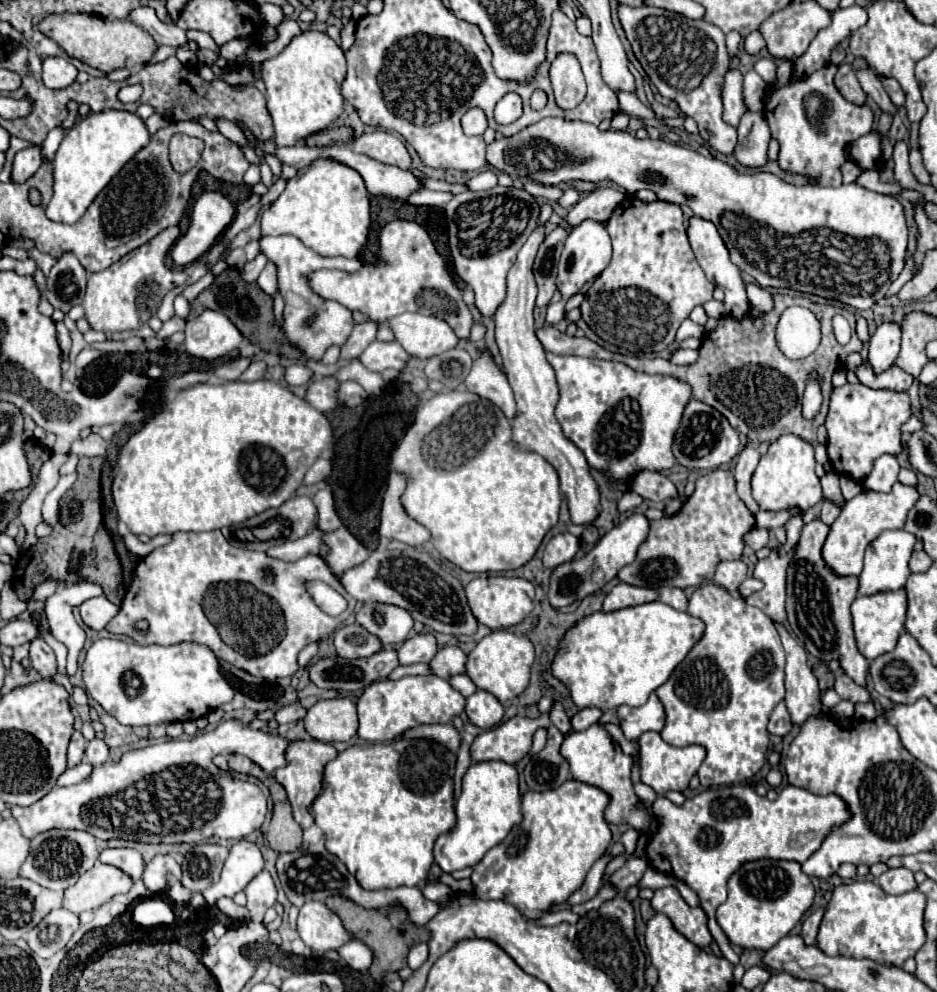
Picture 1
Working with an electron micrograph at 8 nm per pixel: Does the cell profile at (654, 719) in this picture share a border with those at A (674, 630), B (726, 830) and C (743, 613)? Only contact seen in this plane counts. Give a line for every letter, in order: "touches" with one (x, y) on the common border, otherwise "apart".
A: touches (638, 705)
B: apart
C: touches (663, 709)

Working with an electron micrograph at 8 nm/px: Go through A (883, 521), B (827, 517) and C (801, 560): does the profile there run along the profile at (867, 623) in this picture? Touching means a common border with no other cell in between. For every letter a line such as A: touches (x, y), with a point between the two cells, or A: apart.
A: apart
B: apart
C: touches (854, 633)

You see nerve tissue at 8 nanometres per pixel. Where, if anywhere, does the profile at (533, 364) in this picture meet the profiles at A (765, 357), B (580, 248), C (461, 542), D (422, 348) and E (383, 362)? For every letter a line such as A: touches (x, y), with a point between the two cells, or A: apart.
A: touches (539, 340)
B: apart
C: touches (539, 455)
D: apart
E: apart

